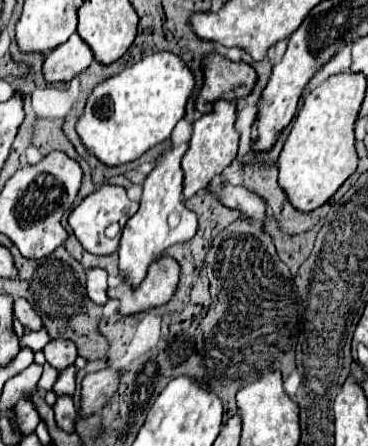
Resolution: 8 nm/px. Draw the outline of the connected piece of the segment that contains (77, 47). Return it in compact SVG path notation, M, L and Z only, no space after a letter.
M74 32L68 42L52 50L44 60L44 78L48 82L68 82L94 62L92 48Z

